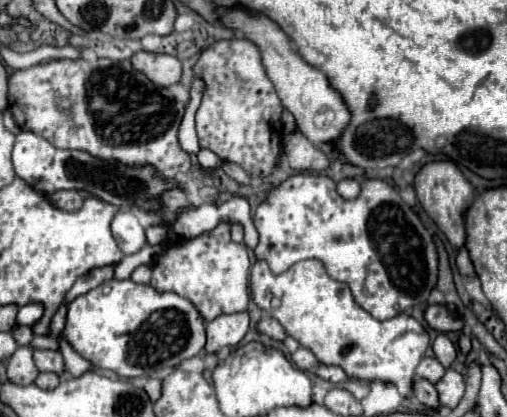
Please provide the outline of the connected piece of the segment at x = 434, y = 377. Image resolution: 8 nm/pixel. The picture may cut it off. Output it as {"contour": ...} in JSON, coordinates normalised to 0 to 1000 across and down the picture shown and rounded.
{"contour":[[[834,856],[830,871],[819,885],[819,899],[834,904],[834,909],[842,909],[850,918],[862,918],[878,899],[878,885],[870,880],[870,871],[858,856]]]}

